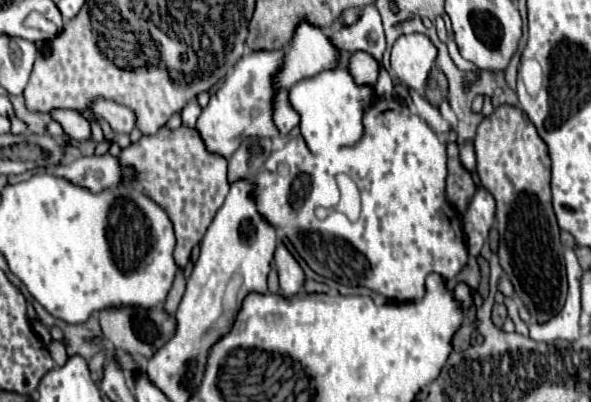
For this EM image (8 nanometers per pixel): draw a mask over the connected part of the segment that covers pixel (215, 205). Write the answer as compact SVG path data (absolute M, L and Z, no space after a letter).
M178 127L174 131L160 129L156 135L144 135L138 143L126 147L120 157L124 157L128 165L136 165L136 169L140 169L140 177L136 177L138 183L170 215L178 239L174 259L180 267L184 267L190 259L192 247L202 241L212 217L228 195L228 161L208 153L204 145L200 145L196 129L188 127Z

